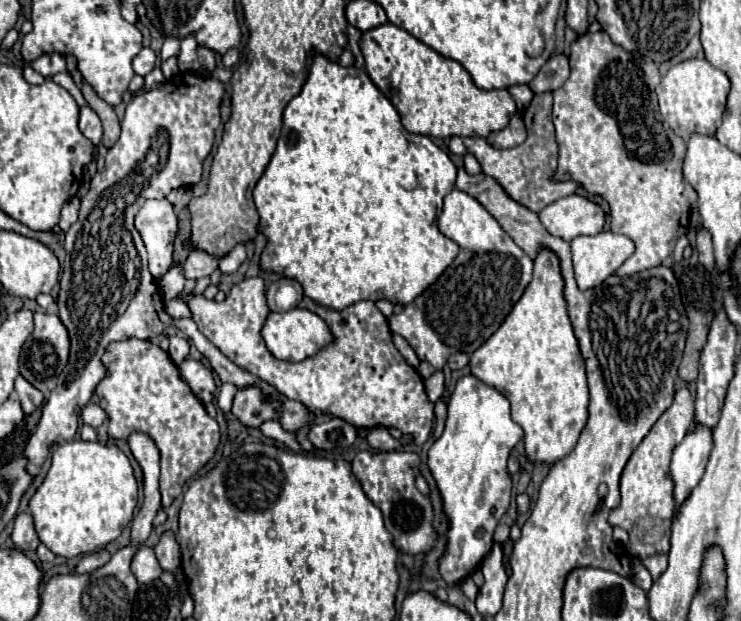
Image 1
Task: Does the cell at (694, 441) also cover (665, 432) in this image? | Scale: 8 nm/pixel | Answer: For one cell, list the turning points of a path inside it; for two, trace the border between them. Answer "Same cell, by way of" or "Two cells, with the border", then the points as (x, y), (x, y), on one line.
Two cells, with the border (674, 513), (672, 480), (668, 477), (668, 469), (670, 468), (674, 449), (683, 441), (687, 432), (695, 426)

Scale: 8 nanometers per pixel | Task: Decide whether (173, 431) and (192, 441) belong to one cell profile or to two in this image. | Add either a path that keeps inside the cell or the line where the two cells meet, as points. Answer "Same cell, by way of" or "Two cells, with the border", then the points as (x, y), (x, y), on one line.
Same cell, by way of (183, 436)

